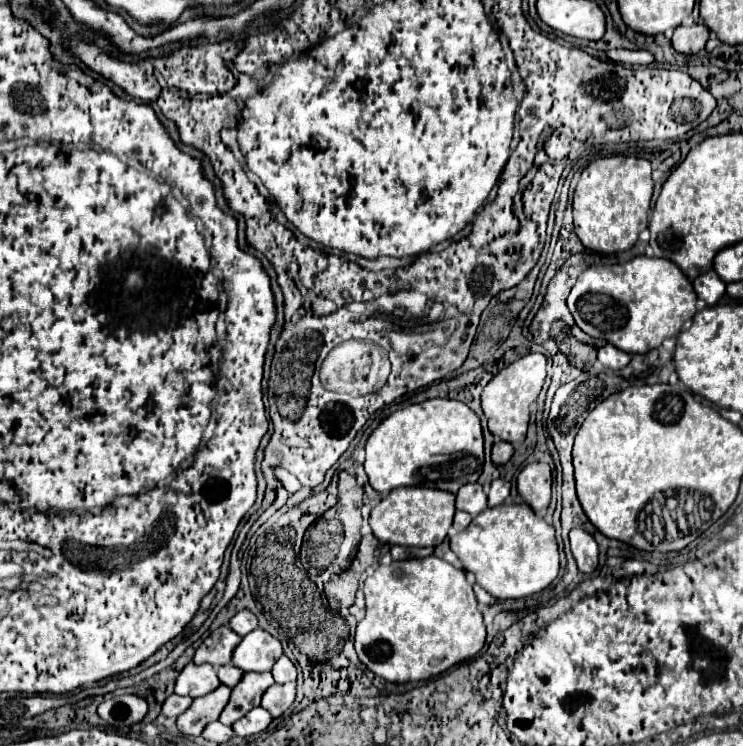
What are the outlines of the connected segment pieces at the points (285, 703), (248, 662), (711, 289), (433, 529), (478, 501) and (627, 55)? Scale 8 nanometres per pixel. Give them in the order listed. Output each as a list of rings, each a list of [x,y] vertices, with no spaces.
[[[288,682],[288,684],[272,684],[266,694],[262,696],[260,706],[266,708],[274,718],[282,716],[290,704],[294,702],[296,696],[296,682]]]
[[[256,628],[246,634],[238,648],[234,648],[232,664],[244,672],[270,672],[274,662],[282,656],[280,642],[266,630]]]
[[[714,270],[704,272],[702,276],[698,276],[694,280],[694,290],[696,290],[698,298],[702,298],[708,306],[718,304],[718,300],[724,296],[724,288],[726,288],[726,284],[718,278],[718,274]]]
[[[396,488],[384,500],[380,500],[370,516],[368,524],[374,536],[386,544],[398,546],[438,546],[452,526],[454,518],[454,494],[432,488]]]
[[[464,484],[458,492],[456,492],[456,508],[468,512],[470,516],[478,516],[482,510],[486,510],[486,494],[482,490],[482,486],[476,484]]]
[[[608,50],[606,52],[610,60],[620,64],[632,64],[632,66],[648,66],[654,62],[654,56],[646,50]]]

